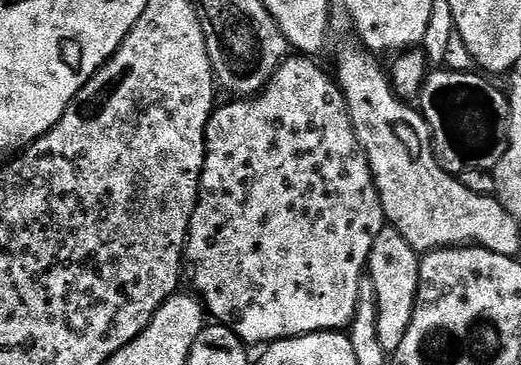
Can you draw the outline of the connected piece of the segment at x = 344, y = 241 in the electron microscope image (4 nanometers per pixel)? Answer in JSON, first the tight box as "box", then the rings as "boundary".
{"box":[184,54,387,346],"boundary":[[[293,54],[281,61],[279,70],[271,78],[269,85],[252,98],[237,98],[233,104],[225,104],[216,109],[207,122],[205,131],[205,165],[201,171],[201,189],[197,195],[197,205],[189,223],[189,237],[185,239],[184,263],[187,276],[193,279],[192,291],[196,293],[206,313],[216,323],[230,328],[246,345],[268,346],[274,340],[288,340],[290,336],[306,336],[312,332],[340,332],[348,329],[355,318],[359,306],[359,290],[367,276],[369,255],[375,246],[375,238],[387,226],[385,211],[373,172],[365,157],[365,152],[355,138],[349,111],[345,105],[345,95],[337,87],[337,81],[317,65],[318,61]]]}

